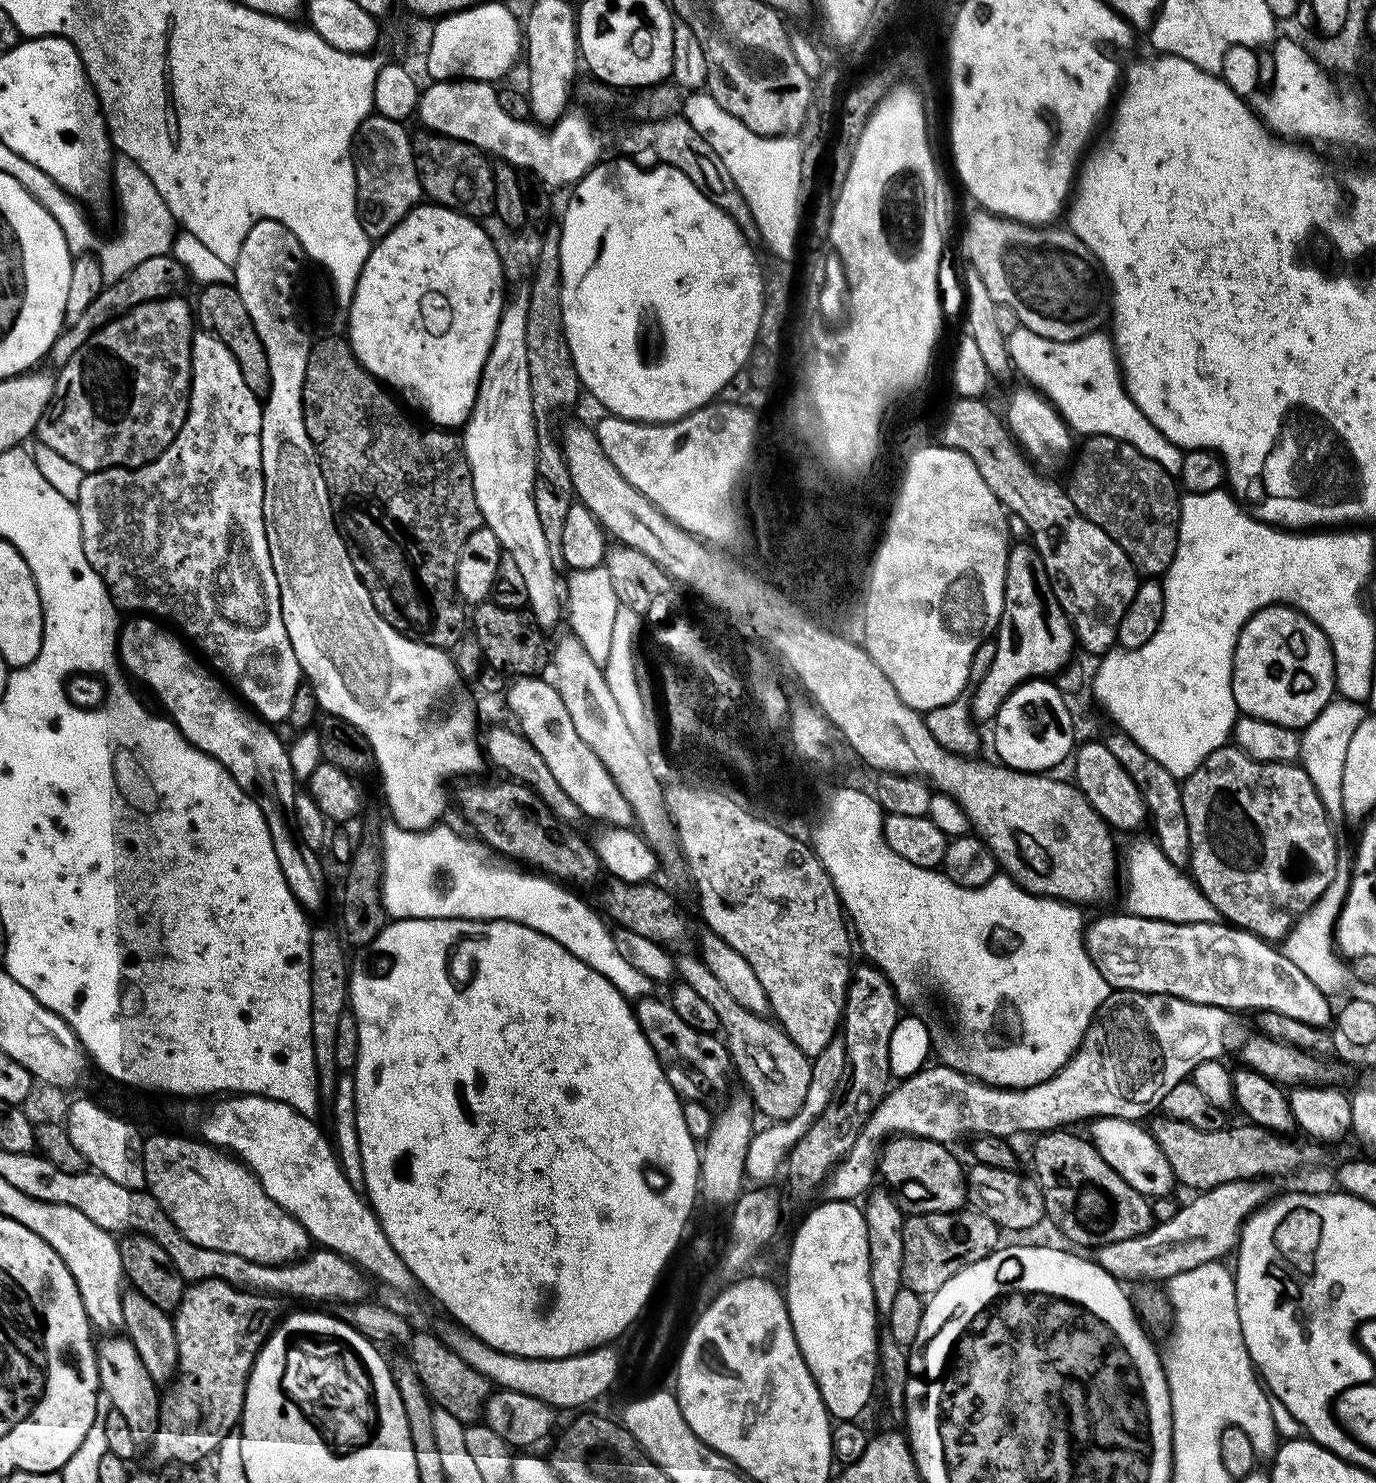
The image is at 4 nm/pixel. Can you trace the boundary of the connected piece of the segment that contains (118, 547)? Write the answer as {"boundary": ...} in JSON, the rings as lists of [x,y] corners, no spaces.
{"boundary":[[[197,331],[192,337],[192,385],[188,413],[186,422],[182,430],[178,430],[174,442],[158,459],[151,460],[141,468],[103,468],[101,472],[87,473],[81,483],[81,489],[78,490],[75,506],[78,510],[78,518],[81,519],[82,550],[86,554],[86,562],[90,562],[98,578],[102,578],[106,590],[112,596],[112,603],[117,609],[124,611],[125,608],[126,611],[132,612],[128,614],[147,614],[161,621],[169,620],[169,622],[164,621],[169,625],[177,624],[172,626],[179,629],[201,653],[204,651],[209,656],[207,659],[214,665],[215,671],[226,678],[227,683],[242,697],[243,703],[261,720],[276,726],[279,725],[279,720],[281,723],[288,719],[290,710],[294,706],[294,690],[298,690],[302,682],[302,673],[298,666],[298,658],[294,654],[294,646],[290,646],[290,634],[286,634],[286,622],[282,622],[278,574],[272,565],[270,546],[266,542],[266,526],[262,518],[264,475],[262,474],[261,434],[261,401],[252,393],[250,386],[246,386],[246,378],[242,378],[242,370],[238,370],[238,362],[234,354],[230,354],[228,347],[218,342],[218,338],[214,338],[209,332]]]}

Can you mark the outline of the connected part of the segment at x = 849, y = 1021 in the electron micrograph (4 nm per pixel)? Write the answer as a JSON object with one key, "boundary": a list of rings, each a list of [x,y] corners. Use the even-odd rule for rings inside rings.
{"boundary":[[[861,963],[853,967],[848,981],[848,994],[844,998],[842,1039],[846,1046],[848,1069],[844,1071],[838,1090],[830,1098],[830,1104],[826,1110],[822,1110],[822,1118],[818,1118],[814,1126],[802,1134],[786,1161],[788,1192],[796,1200],[806,1199],[832,1175],[832,1169],[854,1146],[870,1113],[890,1091],[888,1080],[893,1079],[890,1070],[890,1034],[894,1034],[894,1026],[902,1019],[902,1004],[897,997],[897,989],[886,973],[873,963]]]}

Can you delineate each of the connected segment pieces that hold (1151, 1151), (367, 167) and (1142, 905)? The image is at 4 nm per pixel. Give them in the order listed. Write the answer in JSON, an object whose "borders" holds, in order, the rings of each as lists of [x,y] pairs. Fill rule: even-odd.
{"borders":[[[[1101,1116],[1091,1121],[1090,1127],[1092,1127],[1090,1139],[1098,1154],[1102,1154],[1102,1158],[1106,1158],[1109,1166],[1126,1183],[1134,1186],[1134,1190],[1149,1198],[1173,1195],[1172,1187],[1177,1187],[1178,1184],[1176,1175],[1170,1168],[1170,1162],[1166,1162],[1166,1154],[1162,1154],[1158,1142],[1143,1123],[1113,1116]]],[[[369,114],[360,124],[354,141],[354,163],[356,165],[356,191],[359,199],[368,204],[376,203],[380,208],[360,208],[362,230],[369,238],[390,234],[394,226],[406,218],[409,208],[422,200],[420,172],[416,169],[414,140],[403,123],[385,116]],[[388,207],[388,208],[384,208]]],[[[1154,842],[1148,844],[1132,844],[1128,853],[1122,856],[1122,872],[1128,875],[1128,896],[1136,900],[1135,911],[1140,914],[1147,914],[1151,920],[1172,920],[1176,924],[1210,924],[1217,919],[1216,911],[1210,901],[1200,892],[1200,887],[1191,875],[1185,874],[1181,869],[1168,863],[1166,854]]]]}

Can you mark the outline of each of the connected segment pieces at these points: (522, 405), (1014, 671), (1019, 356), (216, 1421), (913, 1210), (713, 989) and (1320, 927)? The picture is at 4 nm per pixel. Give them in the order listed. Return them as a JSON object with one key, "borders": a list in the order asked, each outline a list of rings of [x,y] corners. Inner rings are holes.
{"borders":[[[[521,286],[513,296],[511,293],[507,297],[504,313],[500,315],[494,346],[490,346],[486,366],[480,375],[476,401],[468,416],[468,423],[462,428],[462,443],[484,524],[494,530],[501,549],[512,555],[518,565],[525,582],[525,594],[528,595],[526,604],[537,628],[549,630],[562,620],[562,584],[556,581],[558,571],[550,562],[549,547],[546,546],[546,537],[538,520],[538,511],[535,510],[536,419],[532,409],[530,366],[526,354],[526,310],[530,310],[530,290],[527,286]]],[[[1016,542],[1009,547],[1006,578],[1004,579],[1004,609],[1000,615],[1000,624],[994,633],[994,639],[996,642],[994,662],[990,662],[990,670],[986,670],[984,677],[975,681],[974,687],[971,689],[972,696],[970,692],[972,718],[976,722],[995,720],[1002,702],[1006,702],[1006,698],[1019,684],[1037,678],[1052,678],[1063,673],[1069,667],[1068,659],[1072,656],[1072,648],[1077,647],[1072,624],[1066,618],[1066,614],[1054,594],[1042,558],[1031,543]]],[[[1018,328],[1008,337],[1008,353],[1012,367],[1025,376],[1033,389],[1039,390],[1044,399],[1060,413],[1064,423],[1081,437],[1109,436],[1130,442],[1134,450],[1142,450],[1146,458],[1154,458],[1167,472],[1179,473],[1184,452],[1163,436],[1134,406],[1124,389],[1120,362],[1112,341],[1103,331],[1097,330],[1070,342],[1054,342],[1042,338],[1029,328]]],[[[198,1280],[189,1283],[182,1294],[182,1302],[176,1308],[172,1316],[172,1325],[174,1326],[174,1334],[178,1342],[178,1362],[176,1363],[176,1374],[171,1381],[170,1387],[163,1393],[160,1401],[160,1425],[154,1434],[150,1451],[156,1460],[160,1460],[161,1465],[170,1463],[177,1464],[194,1464],[199,1465],[200,1460],[204,1460],[215,1453],[216,1448],[222,1442],[222,1438],[226,1438],[226,1434],[230,1434],[230,1430],[237,1427],[240,1423],[240,1418],[244,1414],[244,1399],[246,1398],[246,1386],[248,1385],[248,1375],[252,1373],[252,1367],[256,1361],[256,1355],[260,1353],[260,1347],[268,1338],[268,1333],[273,1328],[277,1327],[278,1321],[281,1319],[282,1311],[280,1312],[281,1301],[271,1294],[262,1292],[248,1292],[244,1288],[236,1288],[232,1284],[228,1284],[224,1280]]],[[[894,1136],[883,1145],[878,1161],[879,1179],[886,1185],[898,1206],[908,1216],[935,1212],[958,1212],[968,1200],[965,1165],[960,1165],[953,1149],[921,1136]]],[[[699,955],[675,957],[679,979],[689,984],[703,998],[714,1014],[718,1014],[718,1022],[722,1029],[723,1039],[728,1046],[731,1065],[740,1074],[748,1087],[747,1095],[757,1113],[769,1116],[769,1121],[789,1120],[802,1106],[806,1098],[806,1086],[810,1086],[810,1070],[812,1065],[809,1057],[804,1055],[792,1039],[784,1033],[783,1028],[771,1019],[763,1020],[760,1014],[744,1009],[730,996],[725,986],[707,969]]],[[[1341,850],[1339,859],[1341,862],[1336,867],[1336,877],[1334,882],[1330,882],[1326,894],[1322,894],[1322,898],[1318,898],[1315,906],[1297,920],[1292,931],[1282,941],[1284,955],[1290,958],[1290,962],[1294,962],[1294,966],[1298,966],[1298,970],[1302,970],[1302,974],[1306,974],[1306,978],[1310,978],[1310,982],[1314,982],[1314,986],[1318,986],[1318,990],[1322,990],[1326,994],[1338,991],[1348,980],[1348,968],[1344,965],[1347,963],[1342,959],[1334,943],[1334,933],[1336,919],[1340,916],[1340,908],[1344,905],[1344,899],[1348,893],[1349,853]]]]}

